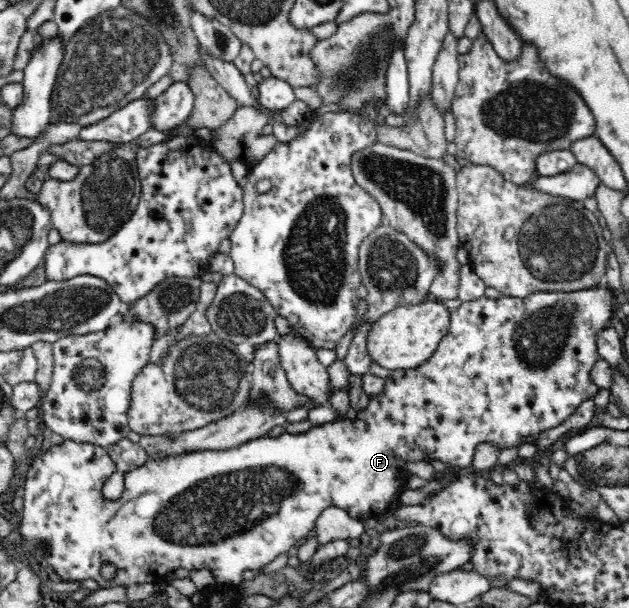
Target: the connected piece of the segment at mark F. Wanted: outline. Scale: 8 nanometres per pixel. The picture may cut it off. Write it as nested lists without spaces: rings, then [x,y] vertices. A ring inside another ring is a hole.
[[[592,288],[570,293],[533,293],[525,298],[502,296],[498,299],[489,299],[482,296],[476,301],[465,301],[451,313],[450,328],[448,334],[442,337],[436,353],[417,369],[398,370],[391,372],[385,378],[384,393],[378,397],[370,398],[367,408],[357,413],[356,421],[334,420],[321,426],[310,428],[303,434],[290,434],[284,432],[278,437],[262,436],[254,441],[248,441],[236,449],[228,451],[202,451],[202,453],[186,453],[180,457],[166,457],[166,459],[149,459],[142,467],[124,472],[125,490],[120,498],[110,500],[104,498],[102,486],[105,479],[112,473],[118,471],[117,465],[112,462],[107,450],[96,445],[64,441],[62,445],[52,446],[49,451],[34,463],[29,465],[24,492],[24,506],[22,519],[17,529],[21,537],[29,542],[30,546],[42,553],[43,559],[50,565],[59,580],[64,581],[86,581],[94,580],[99,588],[115,588],[117,586],[128,587],[138,583],[158,584],[168,574],[174,572],[178,567],[184,569],[198,570],[209,568],[218,584],[226,586],[238,586],[242,578],[242,572],[246,569],[260,569],[267,566],[278,555],[288,552],[294,543],[306,537],[315,529],[315,523],[320,514],[327,507],[340,507],[346,510],[352,519],[372,519],[380,513],[388,514],[397,504],[398,494],[404,488],[406,464],[412,461],[432,461],[434,459],[445,463],[448,468],[465,469],[473,462],[476,447],[483,442],[498,444],[500,450],[511,448],[520,443],[528,435],[536,435],[542,431],[548,431],[552,427],[562,423],[578,405],[586,399],[592,400],[598,394],[599,388],[591,383],[590,371],[599,357],[596,337],[597,332],[610,327],[609,320],[612,317],[612,290]],[[102,563],[114,563],[118,567],[116,578],[110,581],[100,576]]]

